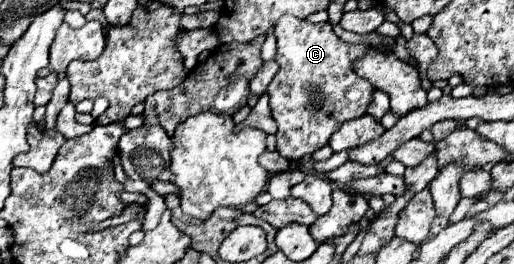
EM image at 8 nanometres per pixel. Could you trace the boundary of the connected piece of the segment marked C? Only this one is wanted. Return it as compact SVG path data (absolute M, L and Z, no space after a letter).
M283 16L275 24L275 38L277 38L275 62L279 64L279 72L275 74L275 78L267 86L267 94L271 98L269 104L271 104L273 118L279 126L279 130L275 134L277 136L277 150L287 160L299 160L305 154L313 154L315 150L327 146L331 134L335 130L339 130L339 126L343 122L361 118L367 112L367 106L371 104L371 98L373 98L373 86L365 78L357 76L357 72L353 70L353 64L363 54L367 54L367 50L371 46L365 42L349 44L349 42L341 40L333 32L329 22L313 24L309 20L299 20L295 16Z

